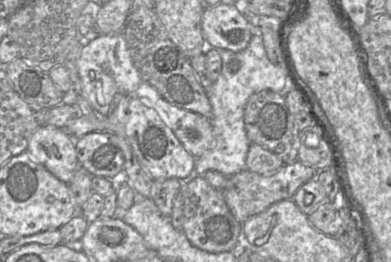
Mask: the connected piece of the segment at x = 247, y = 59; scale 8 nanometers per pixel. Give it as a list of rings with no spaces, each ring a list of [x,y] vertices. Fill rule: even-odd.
[[[252,36],[247,48],[235,53],[217,49],[222,60],[222,69],[218,79],[212,83],[208,98],[212,108],[213,145],[201,157],[195,158],[195,172],[202,176],[209,170],[231,177],[246,170],[246,156],[250,141],[244,126],[244,109],[248,99],[261,91],[273,91],[286,96],[293,87],[282,65],[272,63],[266,54],[261,36]],[[239,61],[240,68],[233,72],[230,63]]]

